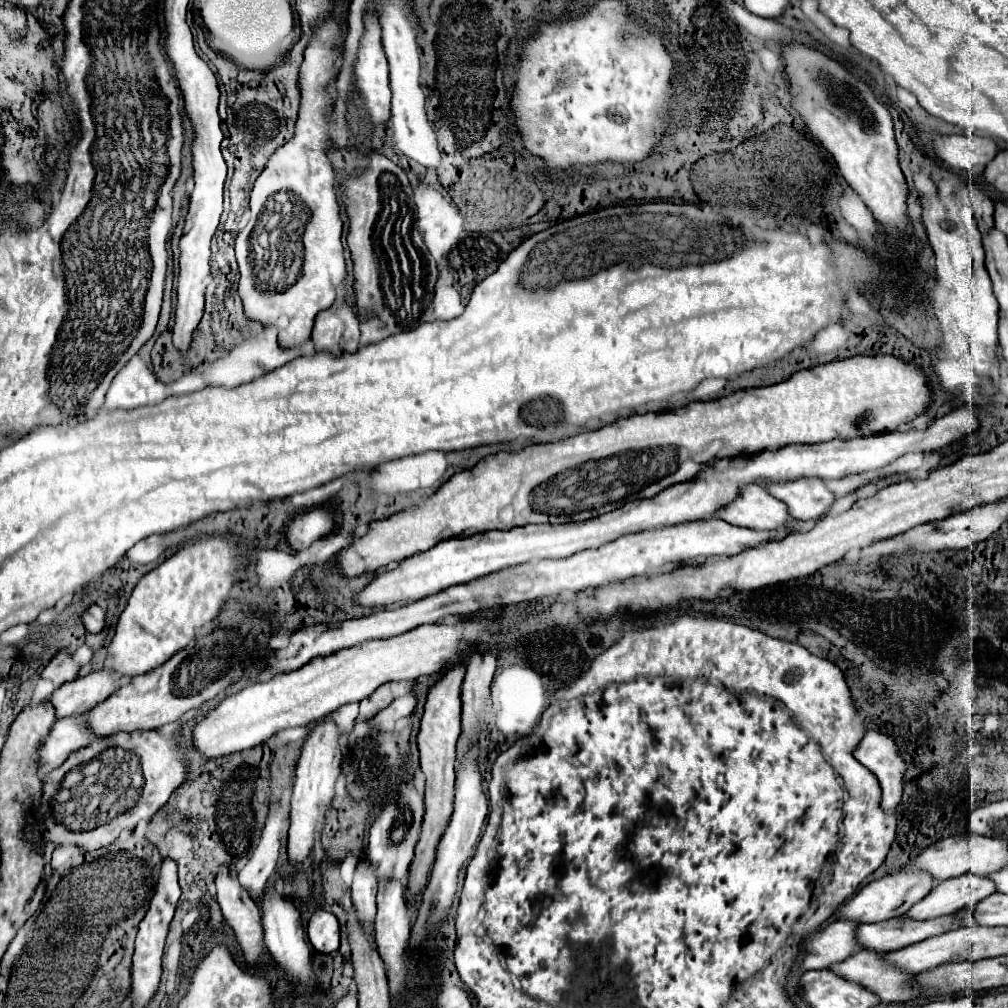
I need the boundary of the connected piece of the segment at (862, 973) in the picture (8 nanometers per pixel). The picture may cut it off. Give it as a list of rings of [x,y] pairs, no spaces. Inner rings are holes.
[[[860,949],[844,961],[830,965],[828,969],[838,977],[872,991],[880,997],[880,1003],[904,1003],[914,999],[914,993],[906,989],[906,981],[910,981],[910,977],[902,977],[902,973],[886,969],[878,957],[882,957],[882,953],[866,953],[866,949]]]

